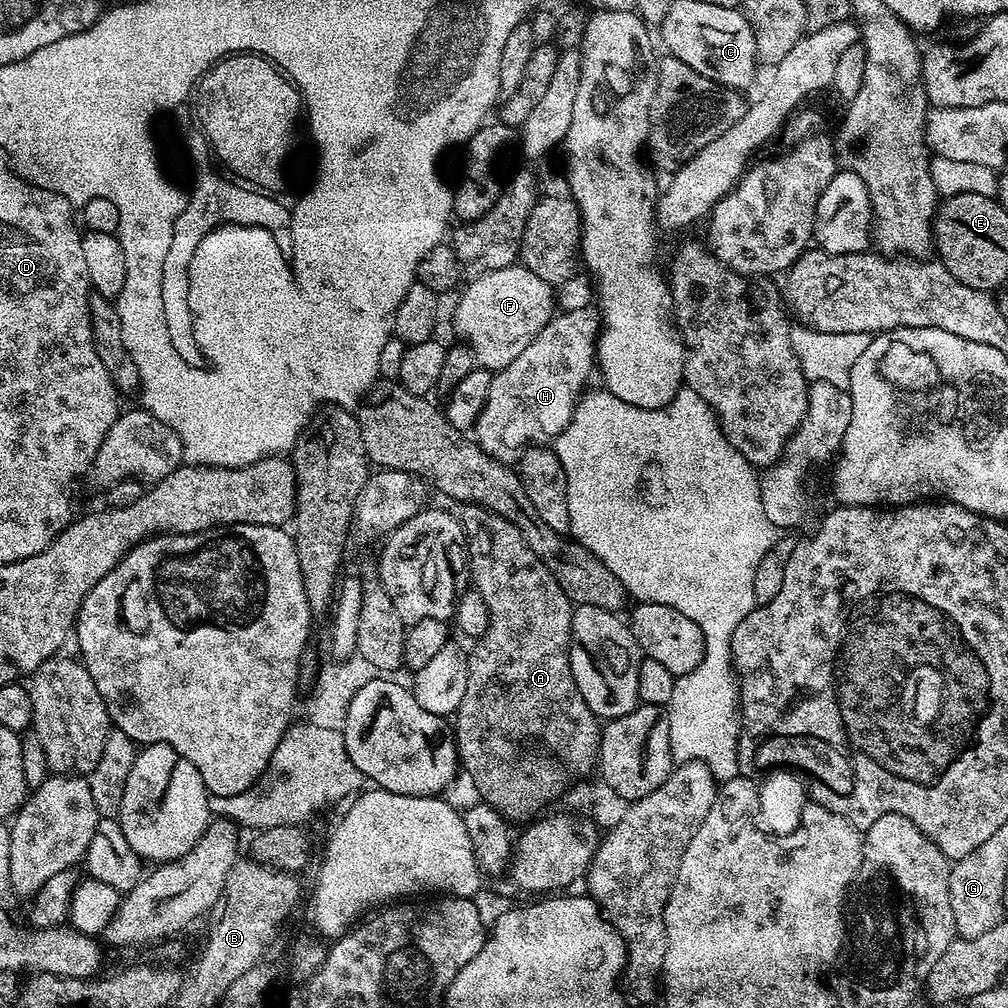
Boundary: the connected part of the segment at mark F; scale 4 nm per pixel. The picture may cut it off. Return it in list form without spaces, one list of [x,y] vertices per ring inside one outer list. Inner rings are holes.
[[[517,262],[502,270],[483,272],[463,285],[464,293],[452,312],[452,324],[461,341],[472,351],[477,365],[495,374],[501,372],[544,329],[554,315],[557,297],[553,285],[542,282],[523,263]]]

